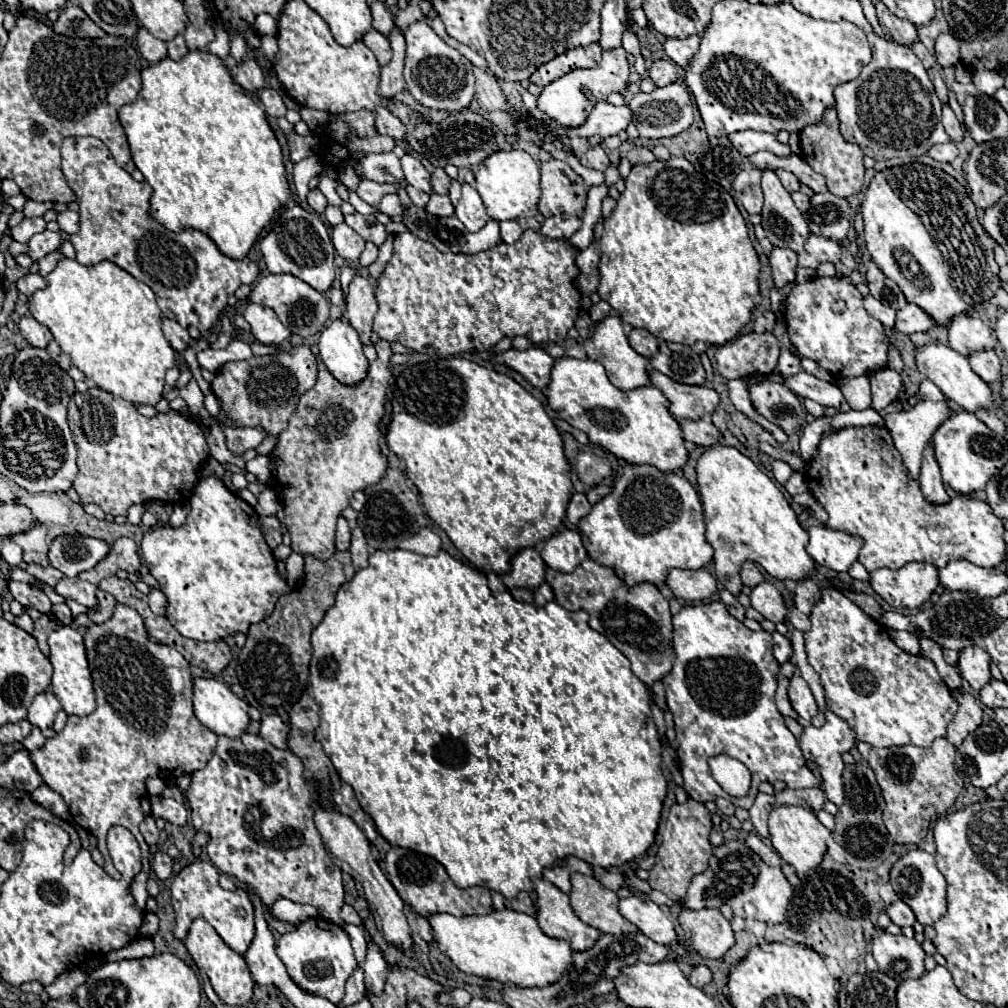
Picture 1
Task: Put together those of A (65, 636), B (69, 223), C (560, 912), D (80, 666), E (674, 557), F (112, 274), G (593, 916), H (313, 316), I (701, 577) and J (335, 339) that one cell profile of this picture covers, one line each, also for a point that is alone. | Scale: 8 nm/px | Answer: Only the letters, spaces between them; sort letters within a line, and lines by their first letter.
A D
B
C
E
F
G
H
I
J

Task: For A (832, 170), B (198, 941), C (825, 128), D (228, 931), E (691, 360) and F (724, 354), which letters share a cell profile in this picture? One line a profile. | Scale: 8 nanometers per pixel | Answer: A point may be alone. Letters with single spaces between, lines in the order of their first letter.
A C
B
D
E
F

